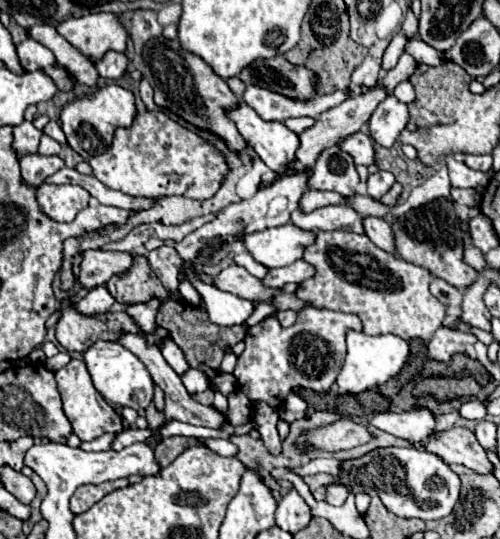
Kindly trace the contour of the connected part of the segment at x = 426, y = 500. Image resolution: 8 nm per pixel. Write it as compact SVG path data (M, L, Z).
M414 446L406 448L376 448L366 456L344 462L346 472L340 474L340 482L352 488L352 492L376 494L384 506L402 518L422 518L440 520L448 516L460 498L460 478L450 466L436 454L418 450Z

